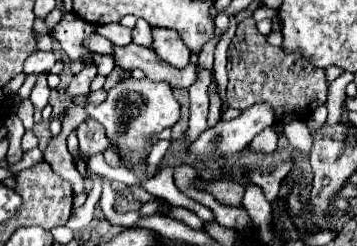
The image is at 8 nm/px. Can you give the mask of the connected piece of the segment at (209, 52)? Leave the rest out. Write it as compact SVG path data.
M215 35L213 39L209 39L209 41L201 47L201 53L199 53L199 65L201 65L201 67L207 67L207 69L213 67L213 51L215 51L217 43L219 43L219 35Z

